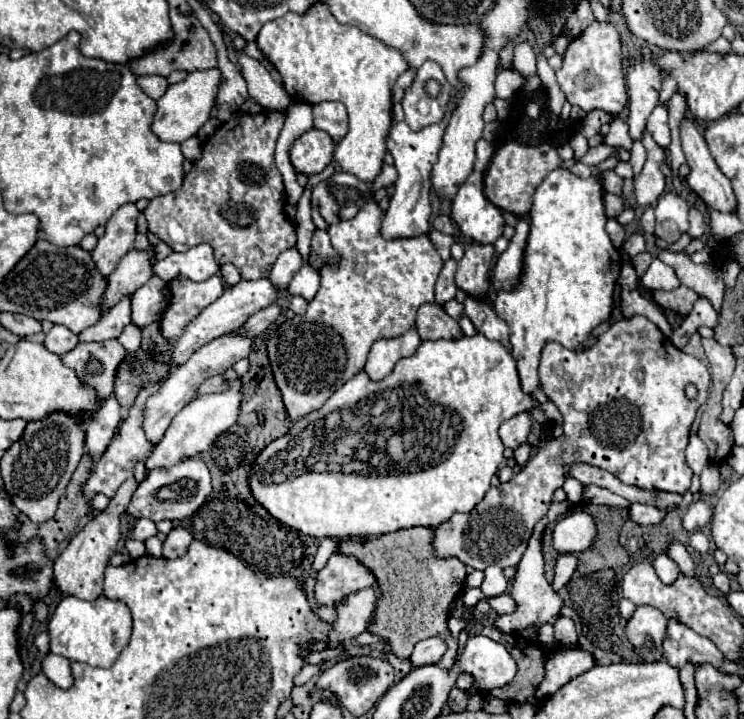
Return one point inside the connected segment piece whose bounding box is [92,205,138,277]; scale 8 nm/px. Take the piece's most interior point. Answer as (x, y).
(119, 238)

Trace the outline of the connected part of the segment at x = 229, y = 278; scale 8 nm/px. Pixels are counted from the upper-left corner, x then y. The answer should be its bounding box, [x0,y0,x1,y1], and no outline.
[220,263,240,285]

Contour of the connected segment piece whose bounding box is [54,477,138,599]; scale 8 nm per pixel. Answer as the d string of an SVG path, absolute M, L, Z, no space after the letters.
M132 479L124 481L118 493L110 499L110 507L102 511L98 517L86 523L82 531L78 531L68 547L58 555L54 561L54 585L64 593L64 595L74 595L80 599L88 599L90 591L88 587L102 587L104 581L104 569L108 567L108 559L116 549L116 543L120 541L120 515L126 511L132 493L136 491L138 483Z

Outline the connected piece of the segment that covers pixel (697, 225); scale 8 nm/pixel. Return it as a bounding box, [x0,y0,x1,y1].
[688,207,706,237]

